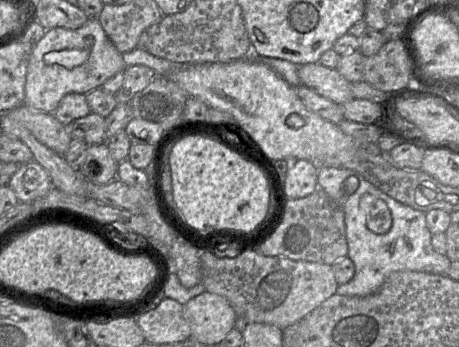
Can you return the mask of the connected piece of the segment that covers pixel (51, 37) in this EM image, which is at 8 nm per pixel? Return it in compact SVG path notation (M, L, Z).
M96 17L89 18L82 27L75 30L51 28L45 31L44 36L29 53L25 105L54 113L66 94L88 94L100 88L111 76L125 69L122 53L108 38Z

